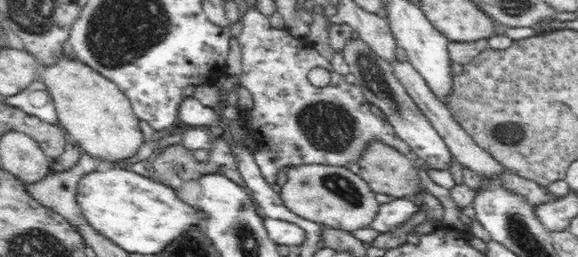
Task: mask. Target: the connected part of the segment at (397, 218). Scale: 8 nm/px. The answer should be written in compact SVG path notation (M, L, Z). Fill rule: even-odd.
M410 198L395 199L389 203L380 204L380 208L369 227L380 233L395 230L399 224L403 224L405 220L409 220L417 212L417 207L418 205Z

